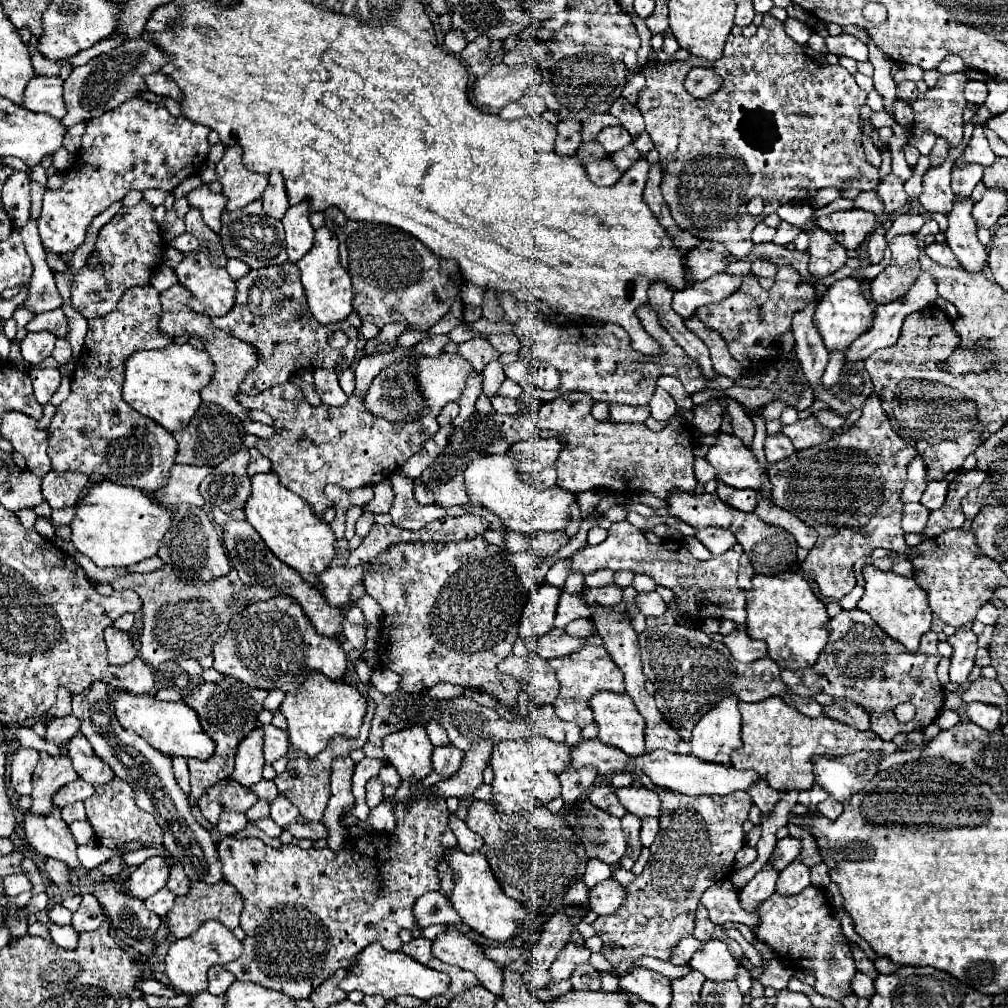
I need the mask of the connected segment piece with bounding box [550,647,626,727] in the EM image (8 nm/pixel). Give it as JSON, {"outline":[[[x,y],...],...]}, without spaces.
{"outline":[[[582,647],[576,655],[564,655],[560,659],[552,659],[550,665],[558,671],[560,679],[560,695],[556,697],[554,709],[556,715],[564,721],[576,723],[578,727],[586,727],[592,723],[592,709],[588,705],[590,697],[598,691],[624,693],[624,673],[614,665],[604,647]]]}

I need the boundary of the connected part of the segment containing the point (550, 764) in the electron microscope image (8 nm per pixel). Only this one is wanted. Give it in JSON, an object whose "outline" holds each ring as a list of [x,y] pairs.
{"outline":[[[532,737],[522,741],[504,741],[500,747],[492,749],[492,799],[496,807],[504,813],[516,813],[522,809],[534,809],[536,805],[546,805],[550,799],[560,797],[558,773],[570,763],[568,747],[564,743],[554,743],[546,737]]]}

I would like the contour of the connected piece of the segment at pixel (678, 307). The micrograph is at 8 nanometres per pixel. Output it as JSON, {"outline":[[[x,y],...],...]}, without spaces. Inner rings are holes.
{"outline":[[[720,273],[702,283],[692,283],[692,287],[686,287],[684,291],[674,293],[672,309],[684,319],[692,317],[700,305],[724,301],[728,295],[732,295],[732,291],[738,291],[742,285],[742,279],[744,275]]]}

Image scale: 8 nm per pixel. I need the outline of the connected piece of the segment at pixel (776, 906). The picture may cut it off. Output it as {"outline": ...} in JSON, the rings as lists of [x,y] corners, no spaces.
{"outline":[[[808,885],[804,891],[796,895],[780,895],[774,893],[764,903],[760,903],[754,913],[760,917],[760,923],[752,929],[756,939],[766,943],[782,965],[798,971],[808,971],[816,979],[816,993],[842,1001],[852,995],[850,981],[856,973],[856,965],[852,959],[852,947],[842,933],[840,919],[836,919],[830,911],[826,893],[820,887]]]}

